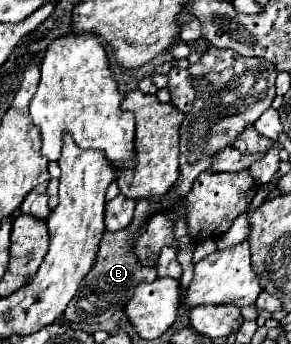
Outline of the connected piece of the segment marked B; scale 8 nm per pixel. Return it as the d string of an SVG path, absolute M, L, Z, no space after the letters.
M139 199L137 207L135 207L133 223L127 229L121 229L117 233L105 231L95 267L87 273L87 277L83 279L83 283L77 289L77 297L73 297L73 301L65 309L67 323L97 325L97 323L107 321L115 311L119 311L119 309L123 309L127 305L127 301L133 297L133 291L135 291L135 287L139 283L151 283L157 277L157 271L153 267L139 265L135 253L131 253L129 245L127 245L127 237L131 239L131 235L139 229L139 225L145 223L145 219L149 217L151 209L153 209L151 199Z

